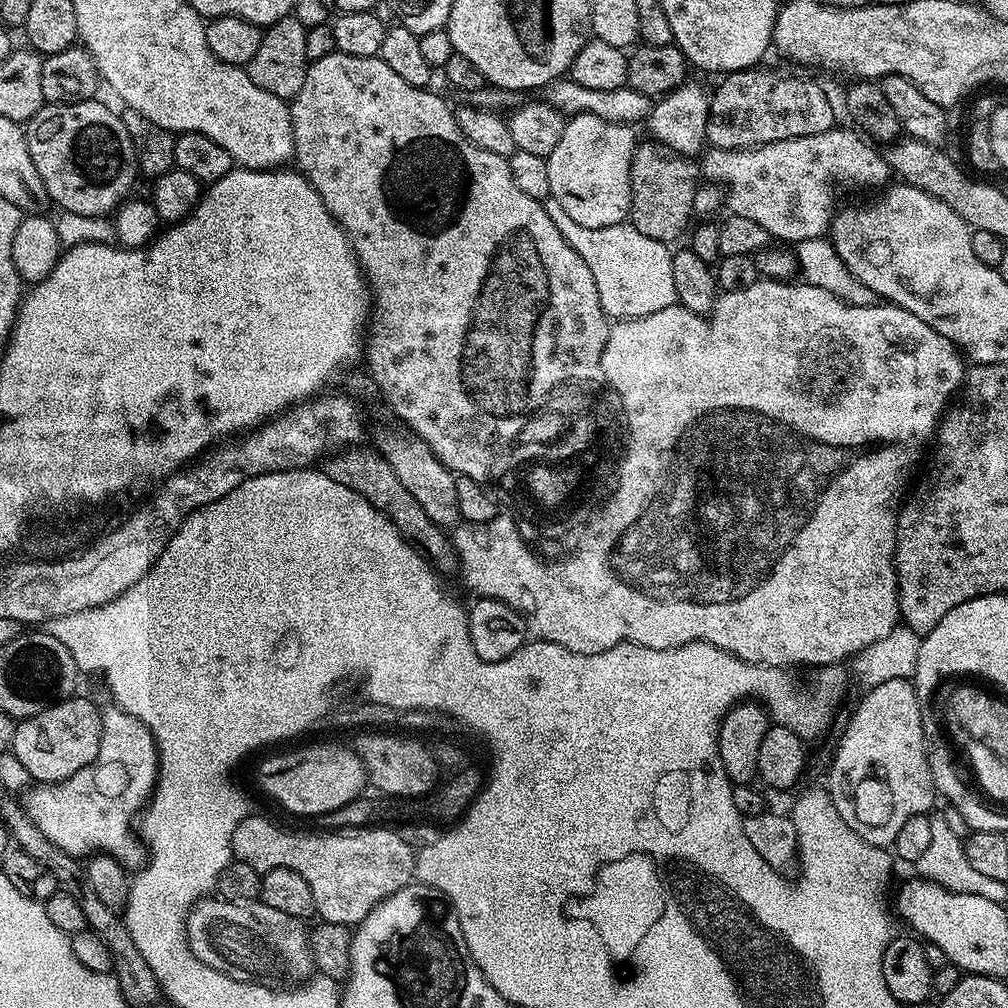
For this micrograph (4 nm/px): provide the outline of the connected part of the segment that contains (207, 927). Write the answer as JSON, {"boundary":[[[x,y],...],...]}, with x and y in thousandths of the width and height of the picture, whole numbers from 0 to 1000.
{"boundary":[[[197,893],[187,904],[187,938],[204,958],[234,972],[267,978],[298,978],[311,967],[308,925],[303,914],[257,895]]]}

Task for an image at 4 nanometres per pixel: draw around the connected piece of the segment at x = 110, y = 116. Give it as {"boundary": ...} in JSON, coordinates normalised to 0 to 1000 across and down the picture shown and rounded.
{"boundary":[[[98,98],[78,99],[76,103],[50,103],[45,102],[43,107],[38,109],[38,113],[34,113],[34,117],[28,120],[24,136],[28,142],[28,152],[34,161],[34,169],[38,169],[38,177],[42,177],[42,181],[46,185],[46,192],[49,199],[53,203],[57,202],[57,207],[64,210],[72,210],[73,212],[85,212],[86,214],[106,215],[108,211],[119,205],[124,198],[128,197],[131,182],[137,176],[137,164],[135,161],[135,151],[131,148],[129,135],[125,133],[123,120],[118,114],[115,115],[103,103],[98,103]]]}

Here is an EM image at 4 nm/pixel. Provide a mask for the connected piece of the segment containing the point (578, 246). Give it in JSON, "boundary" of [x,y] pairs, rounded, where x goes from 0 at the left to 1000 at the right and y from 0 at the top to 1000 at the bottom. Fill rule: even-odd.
{"boundary":[[[544,195],[538,201],[542,212],[554,225],[554,230],[576,252],[577,258],[585,266],[593,285],[594,299],[606,316],[639,314],[672,301],[674,294],[669,282],[664,243],[642,235],[625,220],[605,225],[579,225],[562,211],[553,197]]]}

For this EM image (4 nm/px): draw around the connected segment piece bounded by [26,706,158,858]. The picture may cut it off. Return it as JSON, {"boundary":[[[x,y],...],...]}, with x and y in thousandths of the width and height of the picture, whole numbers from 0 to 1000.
{"boundary":[[[107,700],[107,703],[104,701],[101,713],[103,715],[101,736],[93,757],[77,764],[77,768],[60,778],[40,778],[27,787],[28,811],[35,815],[38,823],[42,823],[42,827],[46,827],[50,835],[54,835],[54,839],[76,851],[86,851],[92,847],[119,847],[117,845],[127,837],[127,828],[130,825],[132,828],[133,814],[144,801],[157,765],[155,737],[147,721],[114,700]]]}

